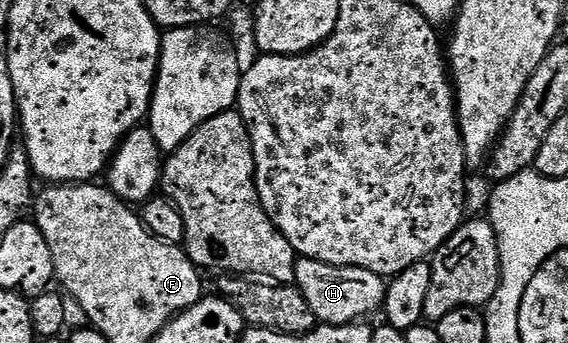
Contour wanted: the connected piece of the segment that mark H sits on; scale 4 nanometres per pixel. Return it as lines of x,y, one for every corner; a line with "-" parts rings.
299,259
294,266
294,284
304,294
312,314
322,324
353,324
365,321
366,316
377,313
386,296
387,281
372,270
363,268
337,268
324,262

